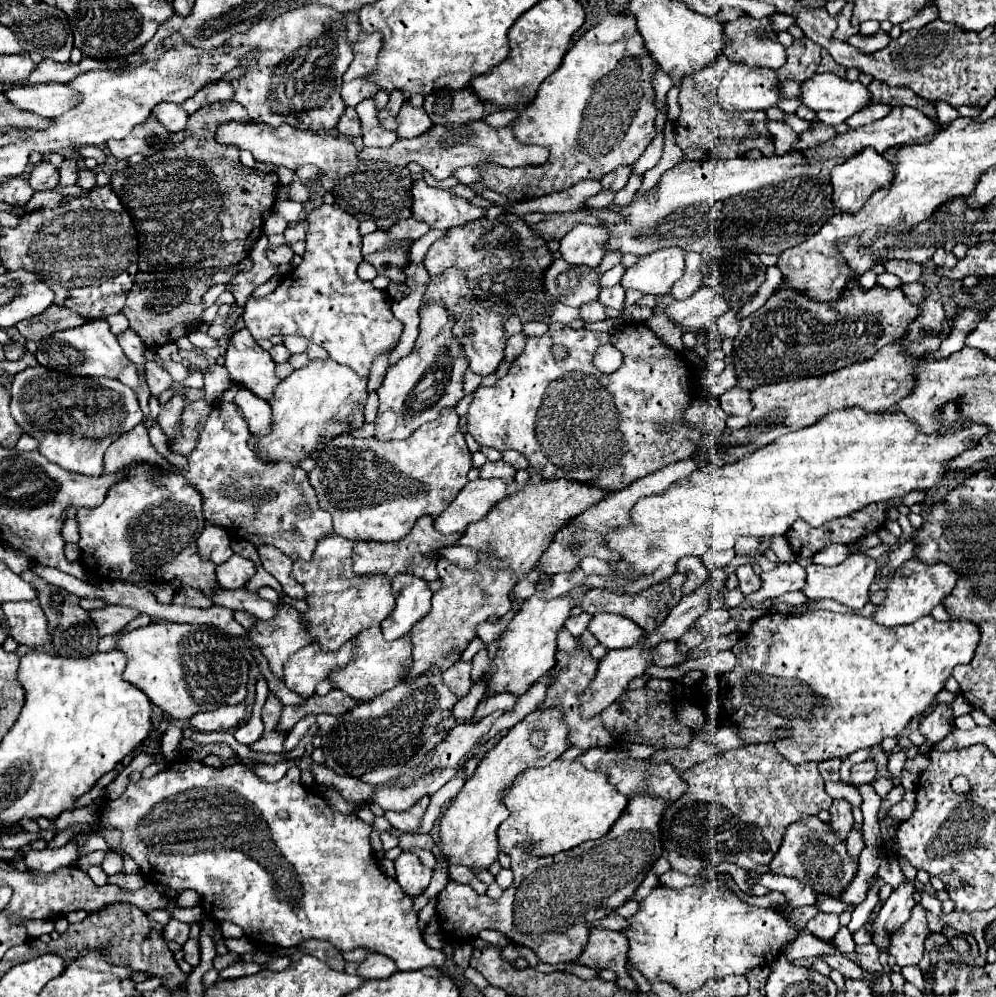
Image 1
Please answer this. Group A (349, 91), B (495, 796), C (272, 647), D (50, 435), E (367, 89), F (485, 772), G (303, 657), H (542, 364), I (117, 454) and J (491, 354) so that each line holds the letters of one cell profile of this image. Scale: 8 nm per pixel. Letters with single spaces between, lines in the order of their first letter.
A E
B F
C
D
G
H
I
J

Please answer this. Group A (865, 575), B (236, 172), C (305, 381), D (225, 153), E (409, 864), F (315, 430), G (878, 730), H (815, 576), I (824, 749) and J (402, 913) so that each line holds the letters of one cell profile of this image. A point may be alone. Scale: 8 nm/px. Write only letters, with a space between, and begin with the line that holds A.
A H
B D
C F
E
G I
J

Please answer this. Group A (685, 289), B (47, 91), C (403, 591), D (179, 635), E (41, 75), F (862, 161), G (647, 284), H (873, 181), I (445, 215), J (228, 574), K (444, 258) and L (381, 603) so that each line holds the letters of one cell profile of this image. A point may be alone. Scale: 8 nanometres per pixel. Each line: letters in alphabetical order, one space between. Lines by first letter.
A
B
C
D
E
F H
G
I
J
K
L

